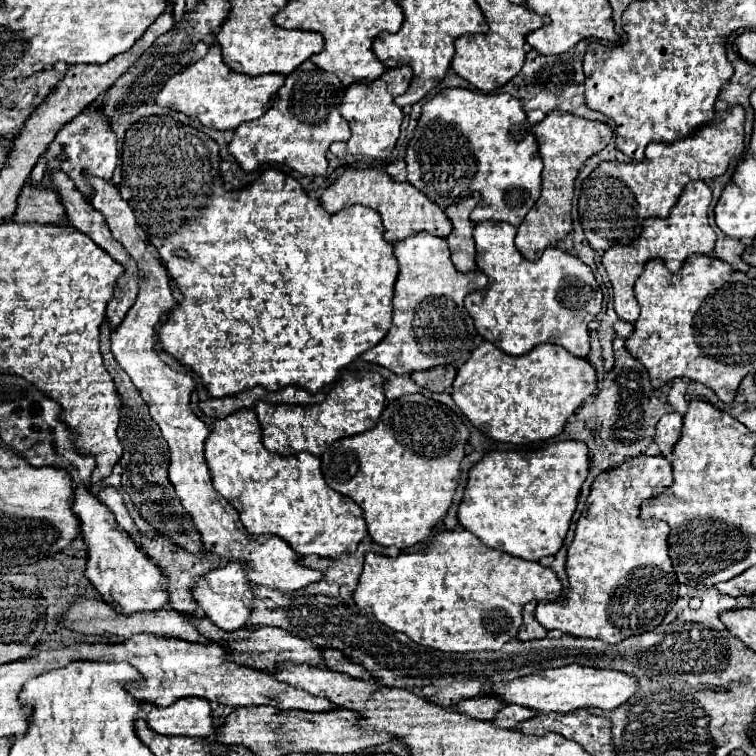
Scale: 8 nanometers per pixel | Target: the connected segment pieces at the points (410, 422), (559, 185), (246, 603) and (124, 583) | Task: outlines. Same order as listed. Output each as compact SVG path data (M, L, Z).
M422 394L402 396L386 404L378 424L372 430L334 442L320 456L322 474L332 490L350 496L364 510L368 532L374 542L380 546L396 546L406 550L428 540L432 528L444 520L458 486L460 464L466 456L464 446L468 444L468 436L470 432L462 418L456 416L448 406Z
M562 110L546 114L546 118L540 124L532 126L532 132L540 146L544 170L542 170L542 194L526 214L524 222L518 226L516 234L516 248L526 260L538 260L538 256L546 248L554 246L558 240L564 240L572 232L570 208L578 170L584 166L586 158L606 148L606 144L612 138L612 128L606 122L590 122L586 118L578 118Z
M228 562L224 568L212 570L204 578L200 578L192 590L194 590L194 598L198 606L204 610L204 616L210 618L218 628L226 632L234 632L248 624L254 596L252 596L252 584L246 574L246 564Z
M84 484L76 488L74 512L82 524L82 536L88 544L88 564L86 564L86 578L96 586L104 602L108 602L118 614L134 614L134 612L150 612L162 610L170 604L168 594L168 578L160 572L160 568L150 562L150 558L136 546L134 538L116 526L112 512L96 500L88 492Z

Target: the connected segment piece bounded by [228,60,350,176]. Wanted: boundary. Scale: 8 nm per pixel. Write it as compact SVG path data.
M306 60L286 76L272 106L264 116L240 124L234 130L234 140L228 150L246 172L254 172L264 164L286 164L302 176L326 176L326 152L332 142L346 142L350 128L340 114L340 104L346 88L336 74L324 72L314 62Z

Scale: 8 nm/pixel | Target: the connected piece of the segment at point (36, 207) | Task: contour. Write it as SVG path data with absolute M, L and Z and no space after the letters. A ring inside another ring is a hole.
M28 180L20 190L16 212L14 212L12 220L64 224L66 212L54 190L46 190L42 184L34 184L32 180Z

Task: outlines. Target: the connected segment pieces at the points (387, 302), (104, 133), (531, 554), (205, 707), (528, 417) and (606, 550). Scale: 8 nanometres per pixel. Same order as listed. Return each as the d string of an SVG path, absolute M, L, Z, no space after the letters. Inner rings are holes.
M148 116L138 120L126 132L122 150L124 158L120 192L122 196L128 196L138 224L146 232L148 240L156 246L168 274L176 280L176 286L184 296L178 308L172 310L167 321L158 327L158 340L168 354L172 354L180 364L190 366L202 378L202 384L208 388L210 396L232 396L254 386L264 386L266 390L280 390L290 384L304 388L310 394L316 394L320 388L330 386L344 366L354 362L368 348L382 342L382 338L388 334L392 326L392 294L398 276L398 260L394 258L394 246L384 240L384 226L376 210L368 206L352 206L330 214L320 206L318 200L310 198L294 178L288 178L283 172L271 168L258 178L258 182L244 190L226 190L220 176L218 144L204 132L178 120L170 120L170 116Z
M94 106L86 108L80 116L70 120L70 124L58 132L58 140L50 144L46 158L48 158L48 170L66 172L74 180L76 188L90 198L92 188L82 186L82 174L88 172L104 180L110 180L118 162L118 140L110 118L102 114L102 108L94 108Z
M578 440L550 442L540 450L492 451L470 470L464 500L458 508L458 520L468 532L478 536L480 542L490 548L534 562L544 556L554 556L562 548L568 534L578 492L588 476L588 466L588 448Z
M182 698L172 706L154 706L148 714L148 726L166 736L200 736L214 734L212 708L202 698Z
M484 342L474 350L474 356L458 368L456 380L452 384L452 398L462 414L478 430L498 442L510 444L530 444L554 438L562 432L568 416L590 396L598 386L596 370L586 358L570 354L566 348L556 344L540 344L524 356L506 356L492 342Z
M638 456L626 460L614 470L602 472L594 482L586 508L576 524L574 542L568 548L566 572L568 572L568 592L556 602L538 602L534 618L546 630L562 630L564 634L598 638L610 644L618 644L624 638L654 630L662 618L670 612L678 600L678 580L674 576L672 560L668 556L668 534L670 528L658 520L642 520L640 504L648 498L662 494L672 486L672 464L664 456Z

